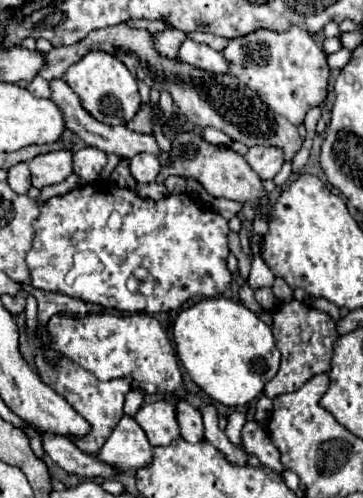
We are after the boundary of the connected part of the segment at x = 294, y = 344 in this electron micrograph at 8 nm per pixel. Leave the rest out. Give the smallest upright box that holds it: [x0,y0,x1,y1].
[263,302,337,398]

